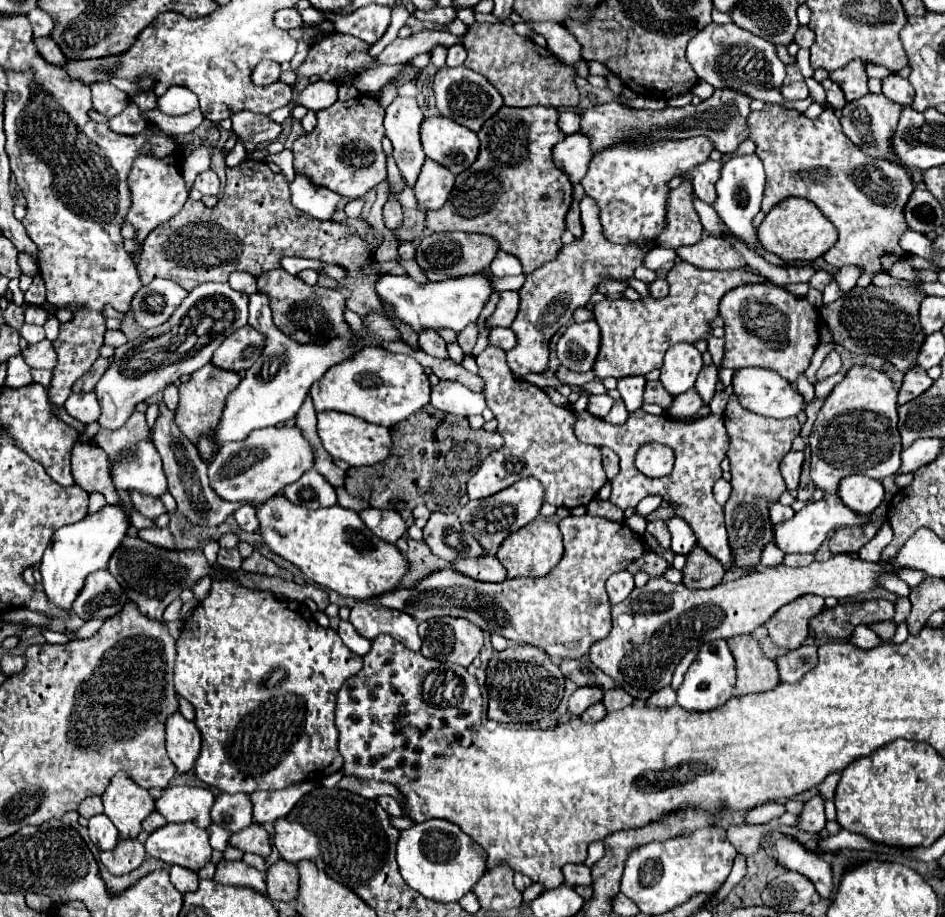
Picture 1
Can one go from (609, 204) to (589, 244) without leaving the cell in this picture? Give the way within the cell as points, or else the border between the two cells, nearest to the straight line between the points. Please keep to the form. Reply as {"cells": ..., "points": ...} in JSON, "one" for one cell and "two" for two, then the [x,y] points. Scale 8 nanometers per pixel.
{"cells":"two","points":[[586,195],[592,197],[595,204],[600,208],[599,220],[602,233],[608,241],[618,245],[635,245],[637,248],[647,251]]}

